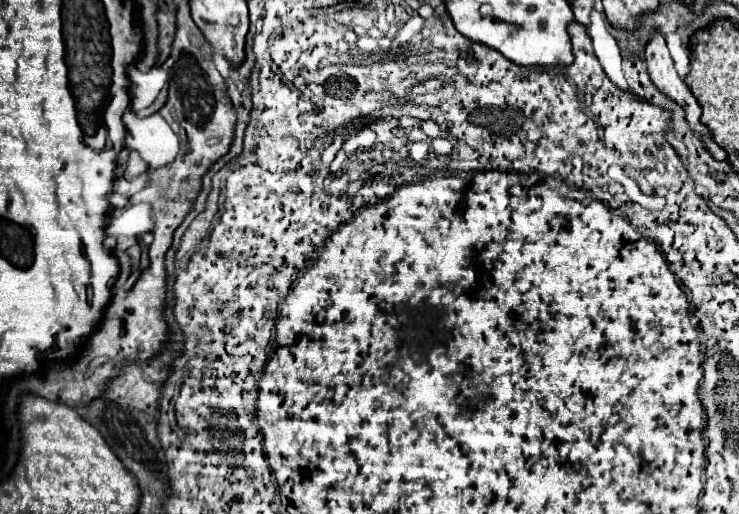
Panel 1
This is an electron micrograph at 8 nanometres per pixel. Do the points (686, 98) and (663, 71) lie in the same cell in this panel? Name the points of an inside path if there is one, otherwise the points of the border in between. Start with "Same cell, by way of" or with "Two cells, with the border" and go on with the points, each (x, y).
Same cell, by way of (676, 84)

